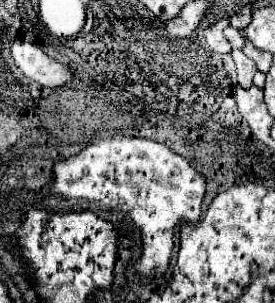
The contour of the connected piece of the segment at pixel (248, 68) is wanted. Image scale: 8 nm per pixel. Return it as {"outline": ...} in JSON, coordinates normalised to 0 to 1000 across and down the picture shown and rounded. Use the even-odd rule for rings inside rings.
{"outline":[[[844,162],[844,188],[851,188],[851,208],[858,208],[858,228],[865,228],[865,274],[873,287],[902,294],[916,281],[916,254],[931,241],[931,215],[909,188],[895,188],[873,162]]]}

